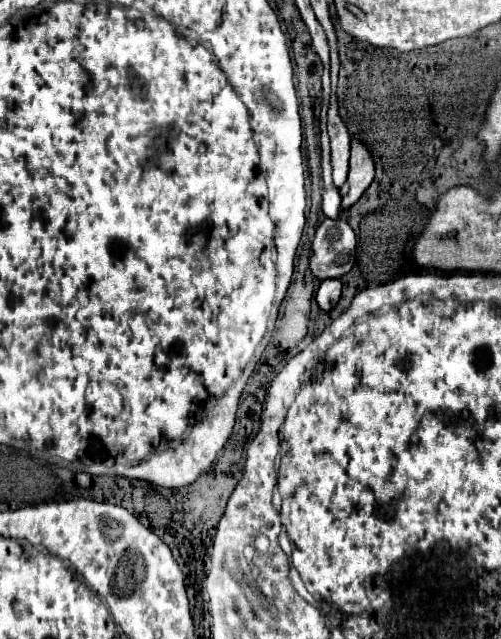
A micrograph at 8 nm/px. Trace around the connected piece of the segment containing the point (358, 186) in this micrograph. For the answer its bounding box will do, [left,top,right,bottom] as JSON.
[339,141,375,209]

